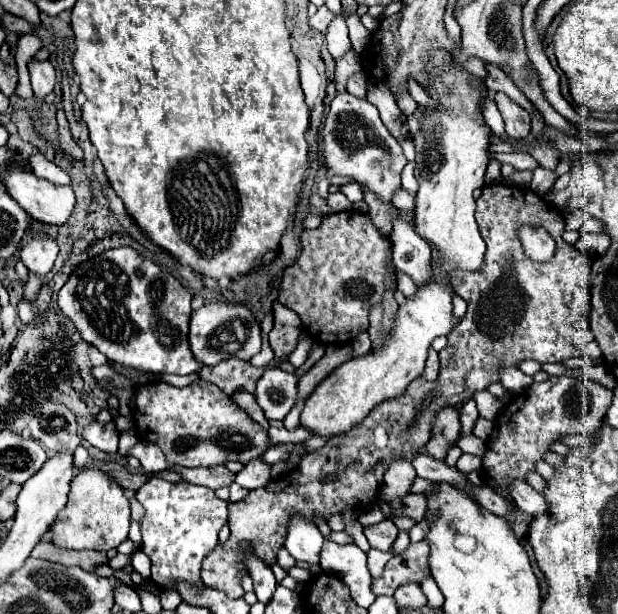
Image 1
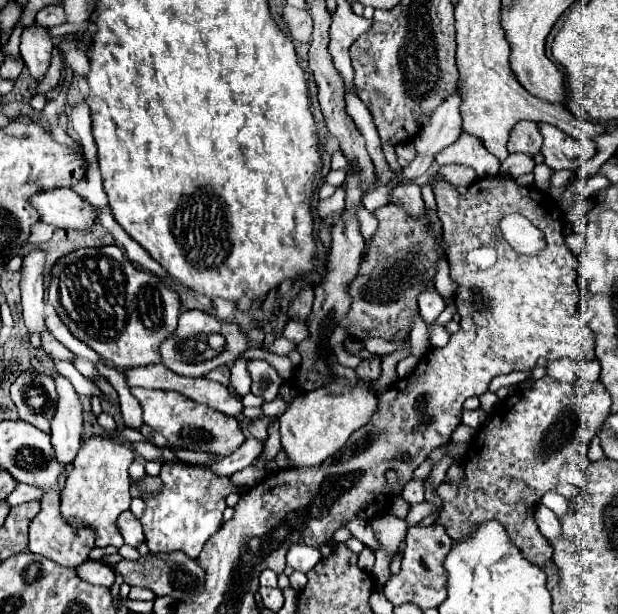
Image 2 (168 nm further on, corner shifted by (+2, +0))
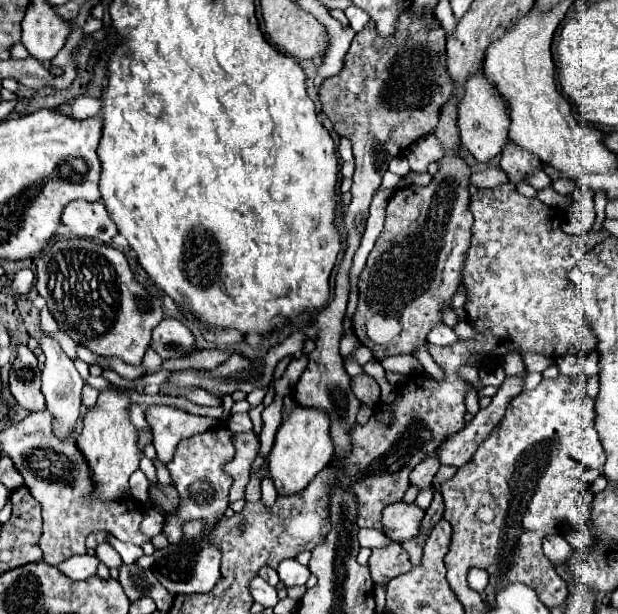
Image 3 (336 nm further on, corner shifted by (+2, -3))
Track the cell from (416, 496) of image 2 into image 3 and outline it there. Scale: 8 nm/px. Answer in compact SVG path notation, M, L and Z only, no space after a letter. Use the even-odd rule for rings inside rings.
M431 454L429 458L425 458L421 464L417 464L417 468L411 472L411 484L417 486L419 490L425 490L431 486L433 482L433 476L435 472L439 470L439 462L437 462L437 456Z

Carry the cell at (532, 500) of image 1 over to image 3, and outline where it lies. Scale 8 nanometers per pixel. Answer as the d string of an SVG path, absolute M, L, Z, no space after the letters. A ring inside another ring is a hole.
M553 534L543 540L543 552L553 564L561 564L573 552L573 548L565 538L561 538L559 534Z

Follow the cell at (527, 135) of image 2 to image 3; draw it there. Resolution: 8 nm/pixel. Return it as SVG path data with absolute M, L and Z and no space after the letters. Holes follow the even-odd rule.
M507 140L507 144L501 150L501 170L509 176L509 182L519 184L525 180L527 174L539 168L541 168L541 160L537 160L537 156L525 152L525 148L517 148L513 140Z

